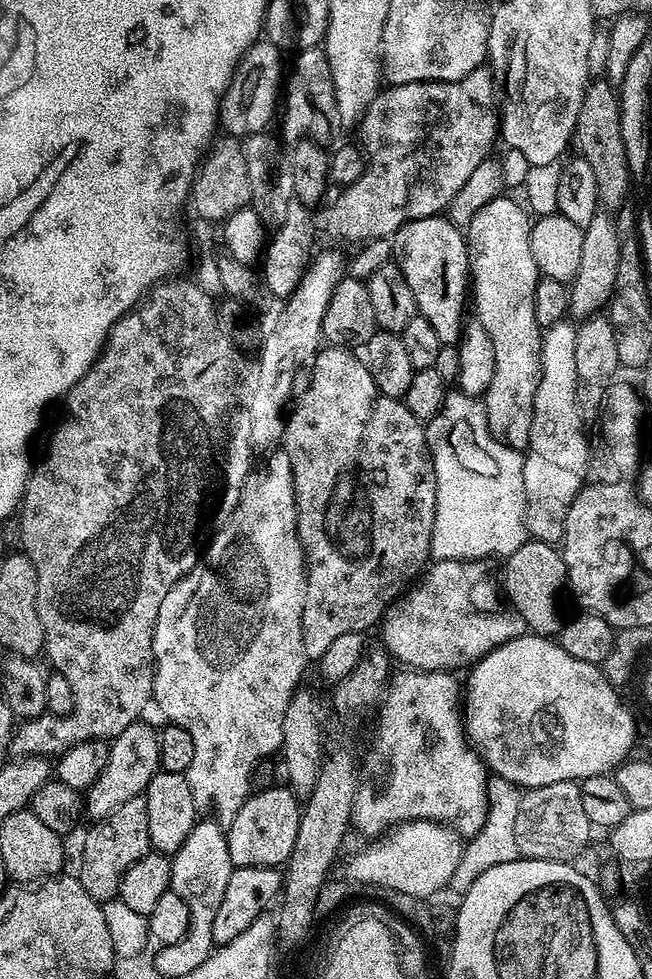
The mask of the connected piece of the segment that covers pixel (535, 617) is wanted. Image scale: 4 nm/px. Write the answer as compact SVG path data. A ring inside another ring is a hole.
M527 539L505 559L504 574L500 576L505 599L525 620L527 629L533 635L549 638L557 635L562 627L556 602L561 588L567 585L567 559L557 550L544 540Z

